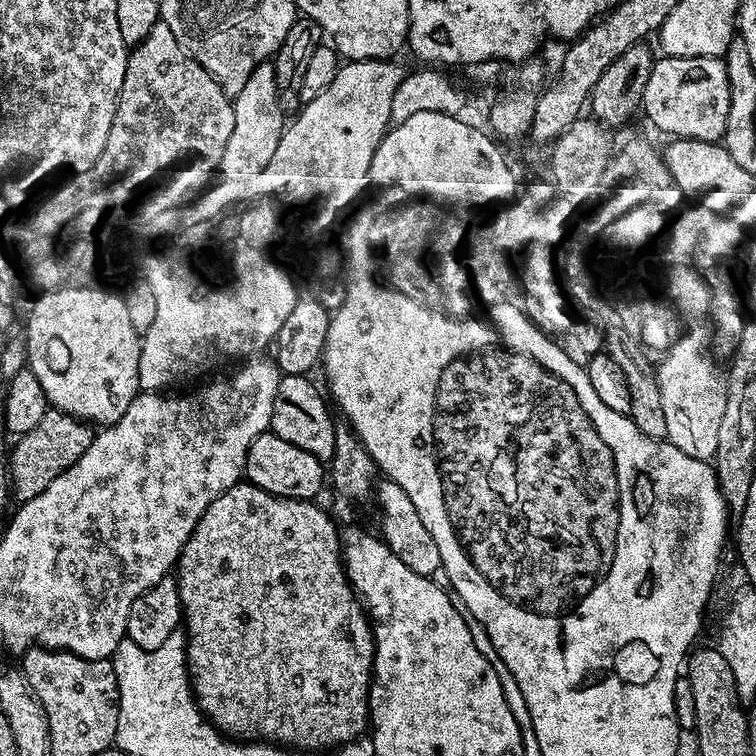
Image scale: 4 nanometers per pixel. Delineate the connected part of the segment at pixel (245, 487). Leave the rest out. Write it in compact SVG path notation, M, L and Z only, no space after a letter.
M241 482L226 490L206 506L198 526L190 534L180 552L174 569L176 585L180 591L182 628L186 633L188 675L196 704L206 719L228 738L247 738L249 741L271 742L289 750L295 748L329 748L335 750L369 731L368 691L372 688L372 663L376 657L376 637L372 635L373 623L361 597L348 583L342 559L342 532L336 524L311 500L291 500L275 496L256 484Z

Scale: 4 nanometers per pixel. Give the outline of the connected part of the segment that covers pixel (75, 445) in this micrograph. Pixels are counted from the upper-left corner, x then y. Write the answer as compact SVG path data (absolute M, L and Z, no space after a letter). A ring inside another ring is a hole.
M49 407L46 414L42 414L42 422L29 432L23 433L20 440L12 448L12 457L6 461L6 467L10 477L10 492L17 501L23 502L30 498L38 498L58 474L70 470L74 462L86 452L86 446L90 446L94 435L93 429L85 421L77 416L71 416L60 412L57 408Z

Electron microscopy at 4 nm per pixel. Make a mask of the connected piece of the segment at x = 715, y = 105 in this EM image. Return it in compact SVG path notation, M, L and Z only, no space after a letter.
M661 55L650 70L650 78L642 94L642 112L660 132L669 132L672 138L686 140L719 141L726 130L726 120L730 114L730 78L726 74L726 66L719 56L685 56Z

